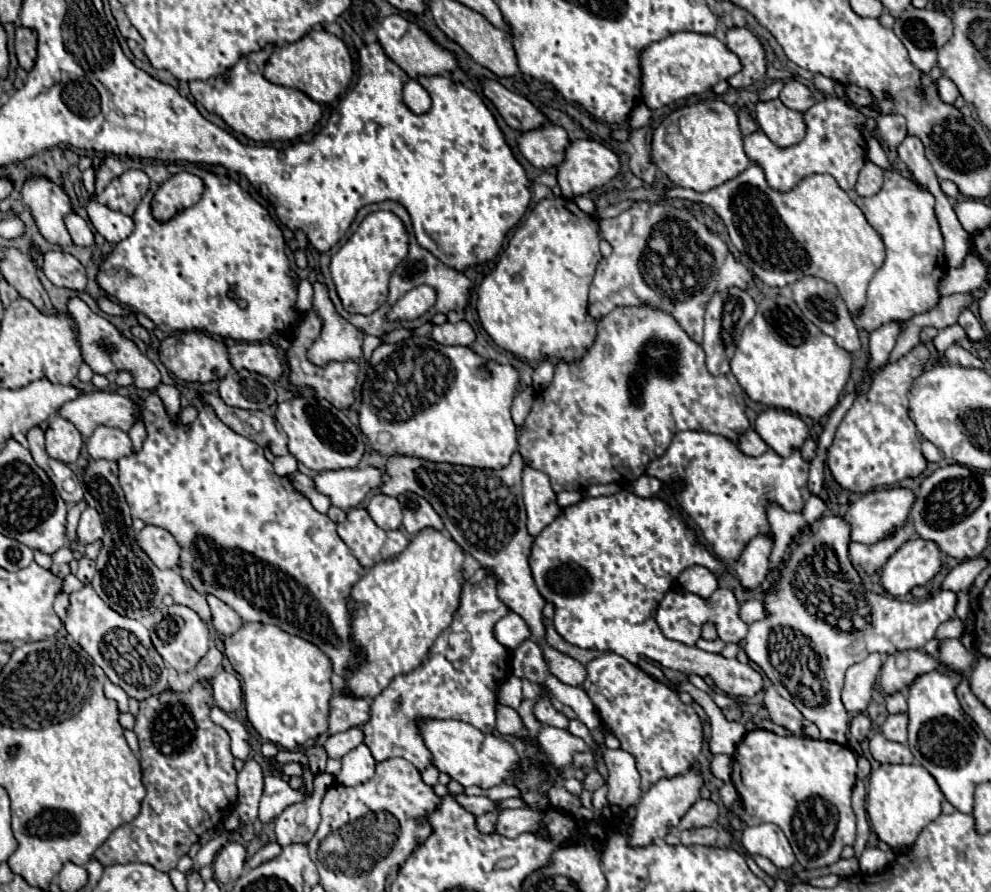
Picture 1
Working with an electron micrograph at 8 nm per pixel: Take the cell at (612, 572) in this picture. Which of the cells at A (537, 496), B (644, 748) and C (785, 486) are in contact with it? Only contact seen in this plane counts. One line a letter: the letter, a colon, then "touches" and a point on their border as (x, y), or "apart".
A: touches (549, 523)
B: touches (621, 655)
C: touches (682, 512)

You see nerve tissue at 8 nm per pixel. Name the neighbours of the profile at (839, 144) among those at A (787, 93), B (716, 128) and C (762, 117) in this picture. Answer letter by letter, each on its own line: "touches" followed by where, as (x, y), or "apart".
A: touches (815, 103)
B: touches (744, 150)
C: touches (791, 145)

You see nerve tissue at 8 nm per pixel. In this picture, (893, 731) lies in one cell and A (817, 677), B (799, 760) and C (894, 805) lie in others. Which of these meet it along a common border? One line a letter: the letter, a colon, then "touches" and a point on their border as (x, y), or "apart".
A: apart
B: apart
C: apart

